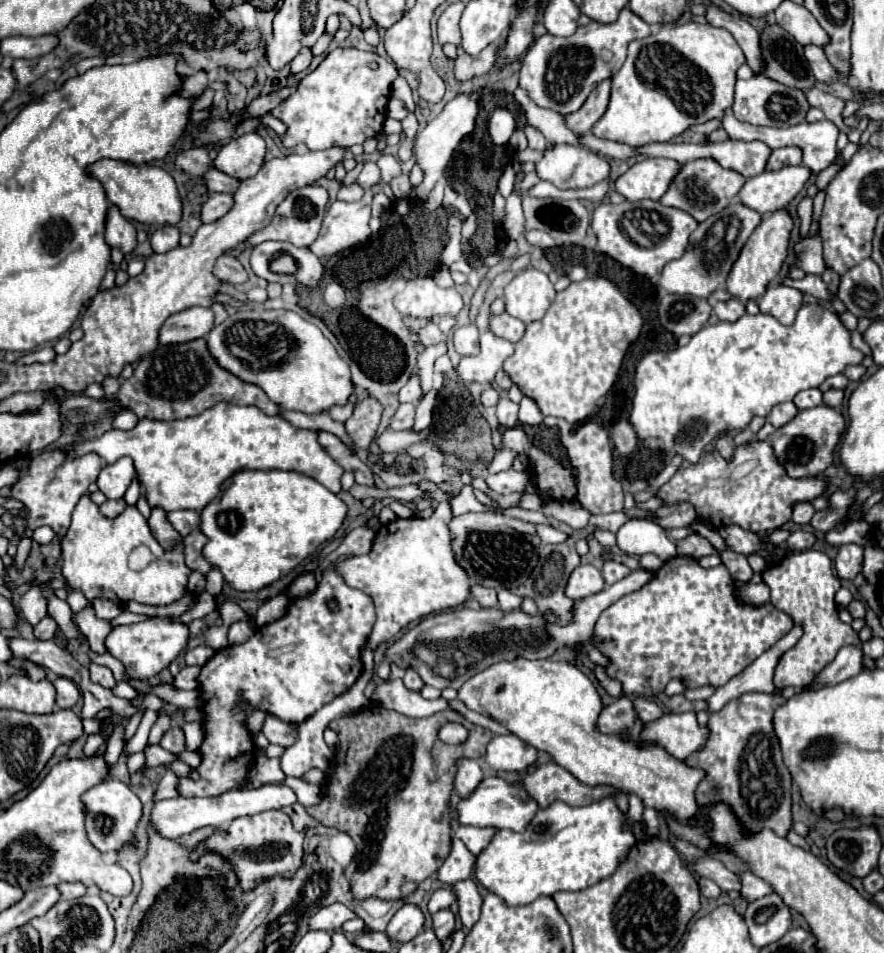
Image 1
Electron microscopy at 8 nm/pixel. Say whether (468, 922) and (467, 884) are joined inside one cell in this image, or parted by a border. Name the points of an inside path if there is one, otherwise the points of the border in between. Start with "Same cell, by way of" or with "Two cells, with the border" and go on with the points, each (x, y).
Same cell, by way of (465, 916)

